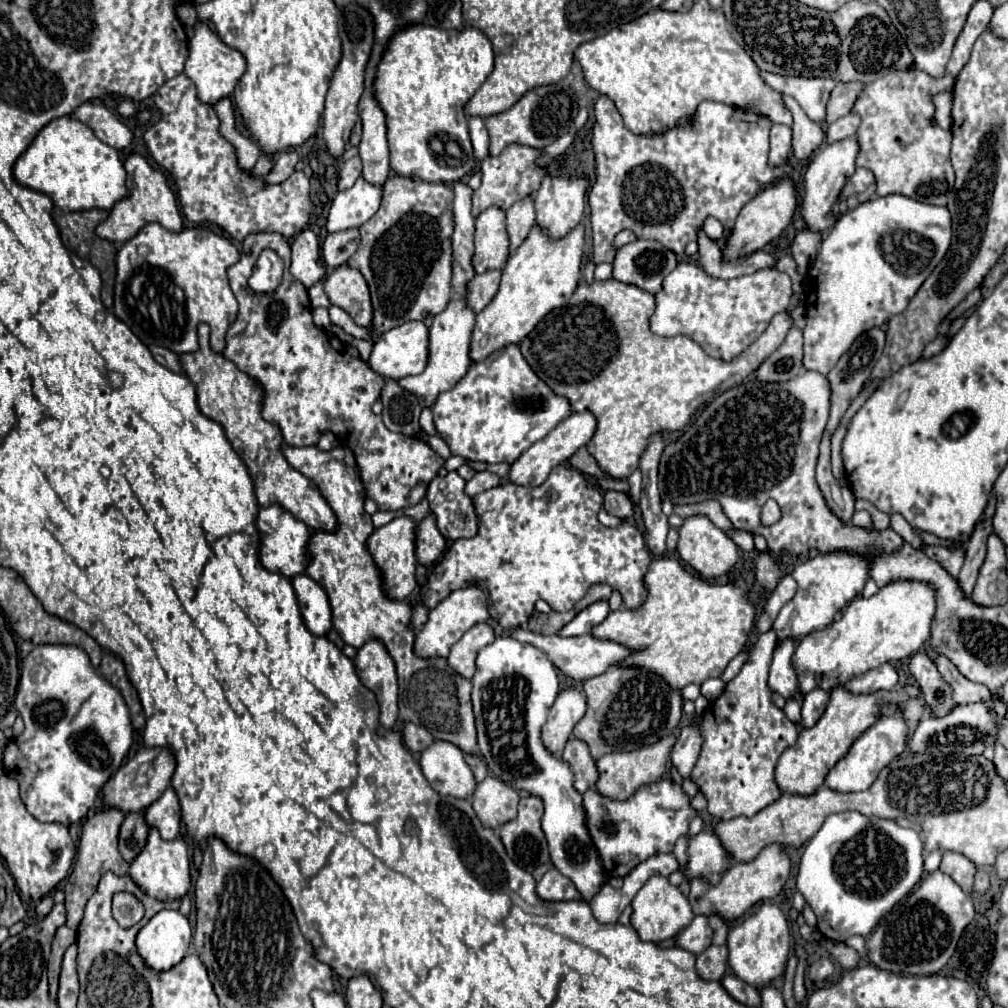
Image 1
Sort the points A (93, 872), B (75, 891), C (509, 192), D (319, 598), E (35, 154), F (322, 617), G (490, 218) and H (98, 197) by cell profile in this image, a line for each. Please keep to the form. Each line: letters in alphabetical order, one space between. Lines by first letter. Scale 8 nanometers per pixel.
A B
C
D F
E H
G

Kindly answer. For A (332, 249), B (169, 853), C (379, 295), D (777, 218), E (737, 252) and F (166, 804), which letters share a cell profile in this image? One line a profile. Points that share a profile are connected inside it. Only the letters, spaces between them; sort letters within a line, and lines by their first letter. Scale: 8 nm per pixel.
A
B
C
D E
F

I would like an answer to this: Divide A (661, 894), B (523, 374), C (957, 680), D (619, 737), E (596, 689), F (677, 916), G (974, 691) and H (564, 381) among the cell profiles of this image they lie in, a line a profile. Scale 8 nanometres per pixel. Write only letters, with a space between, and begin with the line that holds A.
A F
B
C G
D E
H

